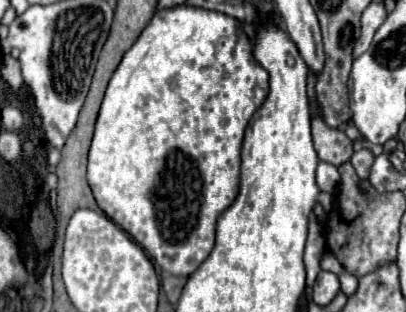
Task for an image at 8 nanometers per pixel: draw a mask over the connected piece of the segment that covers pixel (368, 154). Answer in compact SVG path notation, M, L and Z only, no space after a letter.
M368 149L356 151L356 153L352 155L352 159L350 159L350 163L354 165L354 169L356 169L356 173L358 173L360 179L368 179L368 171L370 171L370 167L372 167L372 161L374 161L374 155L372 155L372 151L368 151Z

